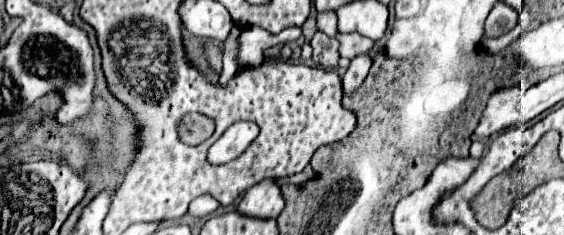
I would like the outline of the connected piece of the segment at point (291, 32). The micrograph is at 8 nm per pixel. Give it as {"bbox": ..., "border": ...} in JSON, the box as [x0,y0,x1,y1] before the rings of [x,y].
{"bbox":[237,26,301,68],"border":[[[259,26],[244,28],[239,36],[239,56],[237,64],[241,68],[255,68],[263,62],[265,50],[277,44],[287,44],[293,42],[301,36],[301,28],[285,28],[279,34],[271,34]]]}

